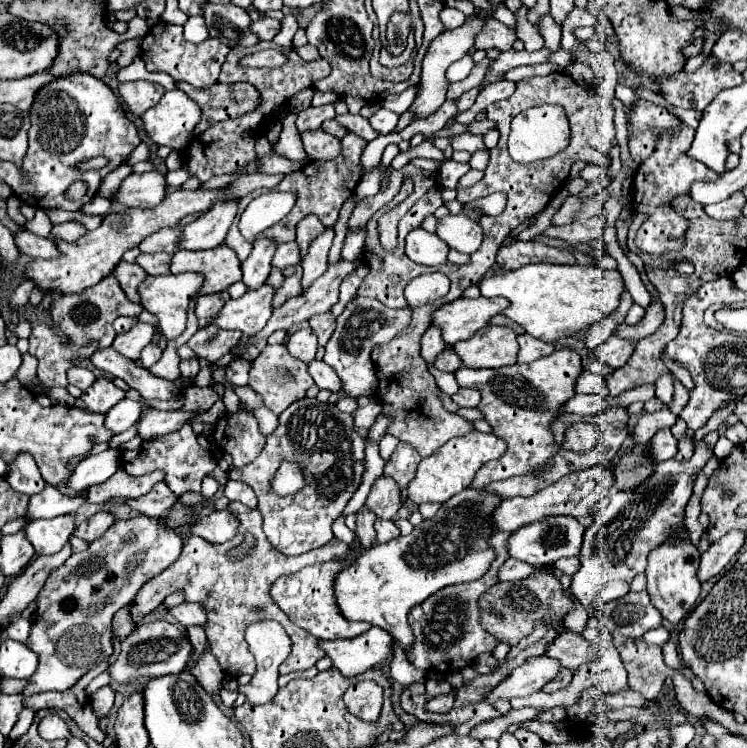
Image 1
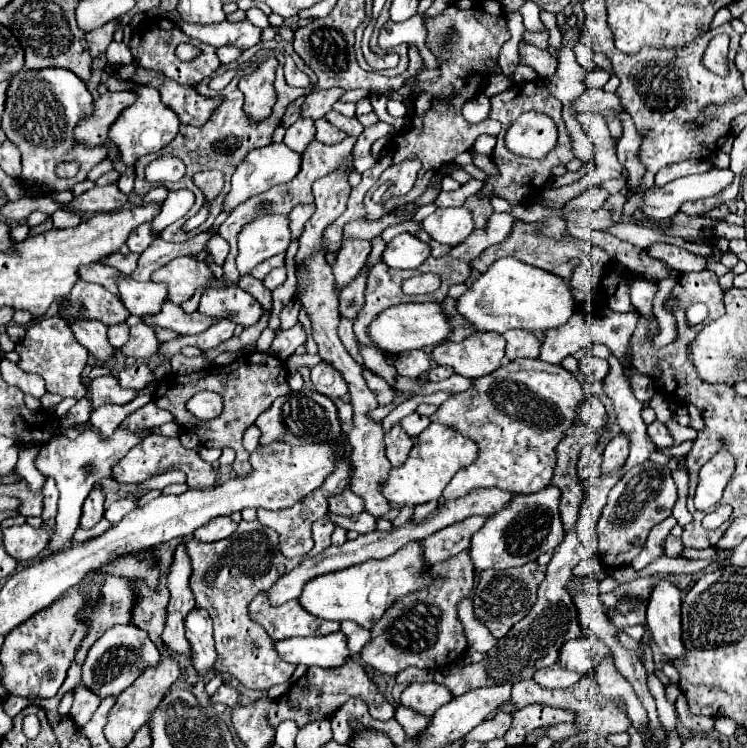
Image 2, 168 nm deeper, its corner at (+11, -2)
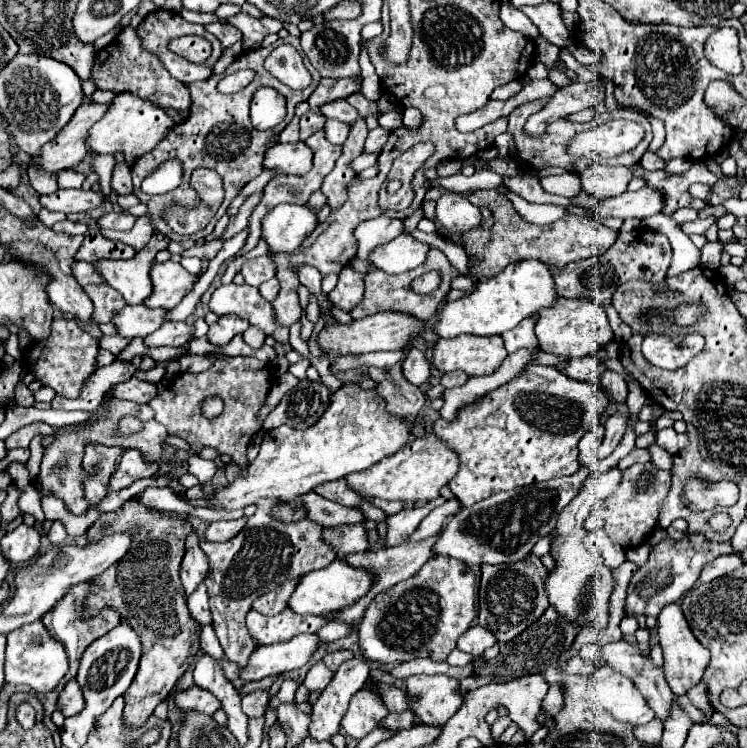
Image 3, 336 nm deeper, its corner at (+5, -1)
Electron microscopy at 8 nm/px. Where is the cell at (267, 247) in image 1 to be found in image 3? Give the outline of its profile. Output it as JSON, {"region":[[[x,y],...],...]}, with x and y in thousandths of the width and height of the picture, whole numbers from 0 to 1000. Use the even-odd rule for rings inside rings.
{"region":[[[375,273],[351,294],[351,316],[361,337],[394,337],[404,321],[426,302],[423,278],[415,273]]]}

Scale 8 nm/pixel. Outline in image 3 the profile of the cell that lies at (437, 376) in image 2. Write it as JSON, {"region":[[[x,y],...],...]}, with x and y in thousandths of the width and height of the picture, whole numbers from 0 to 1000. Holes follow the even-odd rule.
{"region":[[[600,497],[592,503],[592,516],[610,519],[610,516],[618,516],[624,508],[627,508],[627,503],[621,497]]]}

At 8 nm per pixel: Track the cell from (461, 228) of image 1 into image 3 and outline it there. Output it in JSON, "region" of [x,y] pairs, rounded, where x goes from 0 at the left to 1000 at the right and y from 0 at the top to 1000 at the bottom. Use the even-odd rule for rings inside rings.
{"region":[[[600,257],[584,267],[584,291],[605,310],[627,310],[645,294],[643,281],[618,259]]]}

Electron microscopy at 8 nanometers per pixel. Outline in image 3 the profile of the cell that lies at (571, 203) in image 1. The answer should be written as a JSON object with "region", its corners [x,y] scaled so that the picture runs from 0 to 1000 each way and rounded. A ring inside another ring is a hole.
{"region":[[[793,219],[775,237],[779,254],[782,250],[791,250],[787,253],[788,259],[801,267],[811,267],[838,257],[838,249],[849,238],[849,230],[841,222]]]}

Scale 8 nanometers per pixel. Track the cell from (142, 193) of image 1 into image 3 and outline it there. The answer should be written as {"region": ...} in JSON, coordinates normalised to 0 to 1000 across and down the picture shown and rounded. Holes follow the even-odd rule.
{"region":[[[78,254],[67,262],[54,262],[54,273],[70,283],[123,283],[137,275],[134,257],[112,257],[112,254]]]}

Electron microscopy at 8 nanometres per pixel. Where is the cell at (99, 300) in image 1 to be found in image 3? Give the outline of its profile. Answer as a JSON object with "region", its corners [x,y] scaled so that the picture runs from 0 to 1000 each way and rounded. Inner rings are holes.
{"region":[[[131,380],[131,382],[115,382],[112,390],[118,393],[118,398],[126,406],[126,430],[147,430],[147,422],[153,417],[158,417],[158,412],[166,412],[169,404],[163,401],[163,396],[147,385],[145,380]]]}

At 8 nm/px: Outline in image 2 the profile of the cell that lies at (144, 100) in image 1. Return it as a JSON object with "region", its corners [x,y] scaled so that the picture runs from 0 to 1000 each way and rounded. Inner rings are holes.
{"region":[[[142,122],[126,143],[126,151],[112,159],[104,172],[102,172],[102,186],[112,189],[115,194],[134,194],[145,186],[145,175],[155,156],[182,138],[182,124],[179,122]]]}

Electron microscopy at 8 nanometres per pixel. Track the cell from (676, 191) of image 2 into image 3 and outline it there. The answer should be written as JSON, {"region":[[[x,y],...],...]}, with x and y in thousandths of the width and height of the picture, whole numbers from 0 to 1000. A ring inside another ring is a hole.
{"region":[[[862,249],[854,257],[835,257],[833,262],[817,265],[817,267],[806,267],[795,283],[803,291],[867,291],[873,286],[884,286],[886,281],[886,262],[881,262],[881,257],[876,257],[876,251]]]}

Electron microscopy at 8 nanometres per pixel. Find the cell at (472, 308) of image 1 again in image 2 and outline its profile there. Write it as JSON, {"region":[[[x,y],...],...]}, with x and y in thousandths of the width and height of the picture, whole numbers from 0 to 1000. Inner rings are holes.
{"region":[[[544,405],[530,408],[517,416],[511,416],[493,440],[495,453],[511,464],[517,472],[541,472],[549,467],[565,467],[565,464],[584,464],[586,459],[597,456],[605,445],[605,437],[600,432],[600,421],[594,416],[592,405]]]}

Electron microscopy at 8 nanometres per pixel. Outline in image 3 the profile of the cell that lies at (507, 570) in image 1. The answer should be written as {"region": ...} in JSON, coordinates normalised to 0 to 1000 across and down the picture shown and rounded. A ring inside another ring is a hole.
{"region":[[[632,837],[624,848],[616,850],[613,869],[643,880],[648,874],[648,869],[653,869],[661,861],[664,861],[664,856],[661,856],[661,848],[656,842],[645,840],[645,837]]]}

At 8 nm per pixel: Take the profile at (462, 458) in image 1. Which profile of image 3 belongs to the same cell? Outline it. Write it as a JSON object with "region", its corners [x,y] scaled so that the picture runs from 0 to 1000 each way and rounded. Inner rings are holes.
{"region":[[[568,580],[544,594],[538,604],[509,615],[506,620],[501,620],[501,626],[493,626],[490,631],[461,636],[461,642],[466,644],[466,652],[471,652],[485,666],[557,671],[586,666],[589,652],[608,639],[608,631],[613,631],[613,612],[602,604],[602,599],[597,599],[597,594],[592,594],[592,588],[586,588],[584,580]]]}

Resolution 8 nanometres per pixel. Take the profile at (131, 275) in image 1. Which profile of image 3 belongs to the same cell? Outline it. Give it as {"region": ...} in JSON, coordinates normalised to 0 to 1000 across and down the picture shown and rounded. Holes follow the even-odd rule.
{"region":[[[99,350],[96,353],[96,366],[99,366],[99,372],[107,382],[134,380],[137,377],[131,364],[126,364],[126,353],[120,353],[120,350]]]}

